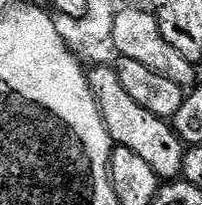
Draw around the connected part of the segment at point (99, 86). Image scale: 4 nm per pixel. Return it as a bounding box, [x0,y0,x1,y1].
[87,66,186,181]

